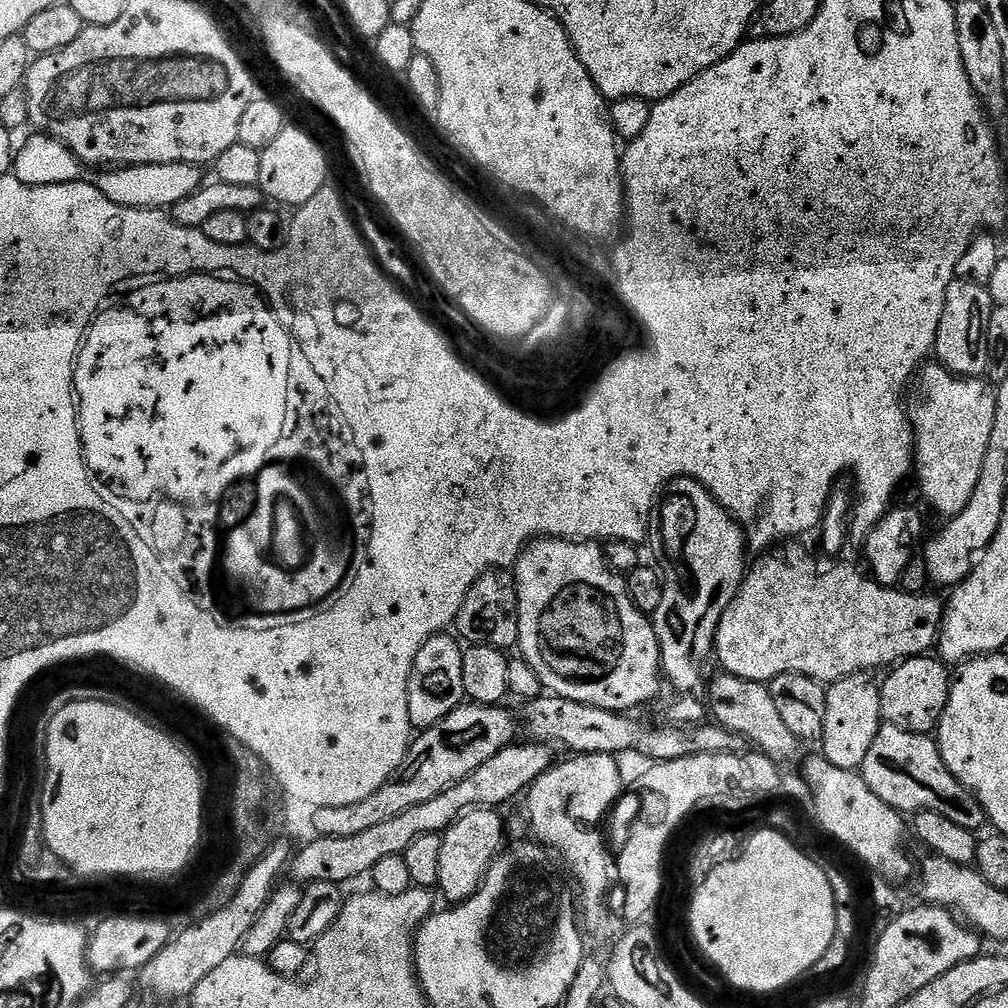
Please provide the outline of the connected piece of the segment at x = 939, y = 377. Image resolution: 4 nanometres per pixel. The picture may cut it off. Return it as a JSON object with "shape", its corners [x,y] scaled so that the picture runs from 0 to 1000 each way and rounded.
{"shape":[[[921,359],[914,364],[903,389],[903,416],[907,434],[907,468],[913,471],[913,488],[921,500],[937,514],[954,510],[958,498],[966,494],[966,486],[974,474],[974,458],[982,442],[982,427],[986,427],[987,388],[975,376],[949,375],[932,359]]]}

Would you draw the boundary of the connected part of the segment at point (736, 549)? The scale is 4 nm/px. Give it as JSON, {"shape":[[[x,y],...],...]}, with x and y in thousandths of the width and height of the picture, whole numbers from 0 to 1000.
{"shape":[[[678,472],[659,481],[659,486],[649,505],[649,515],[645,521],[645,536],[646,539],[651,539],[651,548],[659,555],[657,598],[653,600],[653,605],[645,614],[647,623],[651,626],[651,632],[655,634],[655,658],[658,670],[662,678],[664,675],[679,689],[668,700],[666,713],[686,720],[699,713],[699,699],[697,702],[687,689],[694,682],[694,686],[699,682],[698,662],[701,661],[702,654],[705,656],[708,651],[712,617],[724,601],[724,597],[733,589],[740,570],[740,559],[738,560],[740,528],[734,517],[720,507],[701,488],[697,480]]]}

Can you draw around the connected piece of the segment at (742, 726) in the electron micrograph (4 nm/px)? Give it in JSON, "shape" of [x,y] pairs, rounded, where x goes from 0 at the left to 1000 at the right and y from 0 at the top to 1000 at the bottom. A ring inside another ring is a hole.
{"shape":[[[715,666],[713,670],[707,675],[705,672],[700,683],[700,687],[706,689],[705,713],[729,731],[739,730],[746,737],[747,743],[757,746],[775,760],[781,760],[785,754],[793,755],[796,736],[791,730],[784,728],[780,716],[776,716],[776,711],[768,700],[768,692],[764,688],[762,679],[752,675],[732,673],[720,666]]]}

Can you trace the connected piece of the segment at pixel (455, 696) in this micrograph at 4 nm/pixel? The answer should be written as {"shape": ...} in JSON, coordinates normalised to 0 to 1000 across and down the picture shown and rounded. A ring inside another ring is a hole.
{"shape":[[[448,629],[428,631],[415,645],[409,662],[409,672],[405,678],[405,699],[410,723],[430,722],[432,718],[438,716],[438,712],[442,712],[442,708],[461,697],[458,677],[460,648],[457,636]]]}

